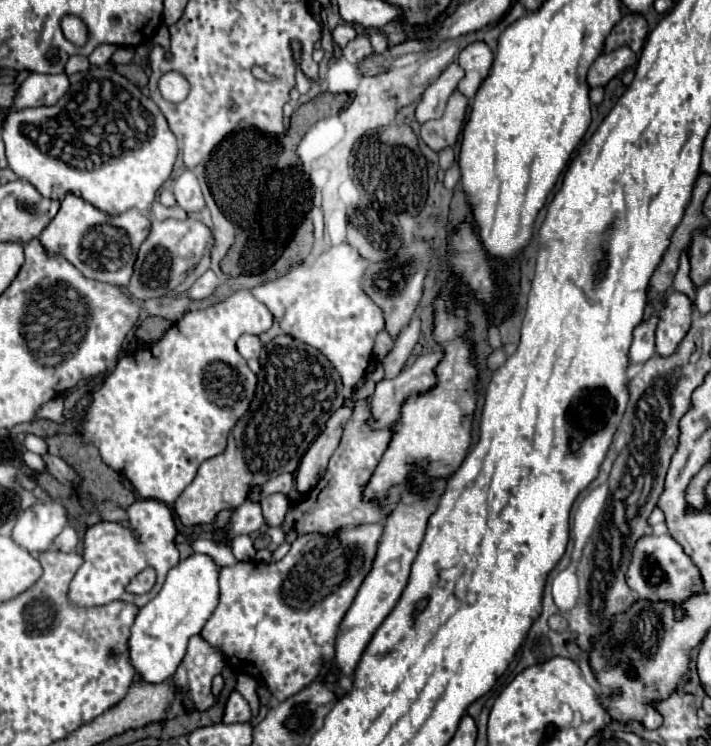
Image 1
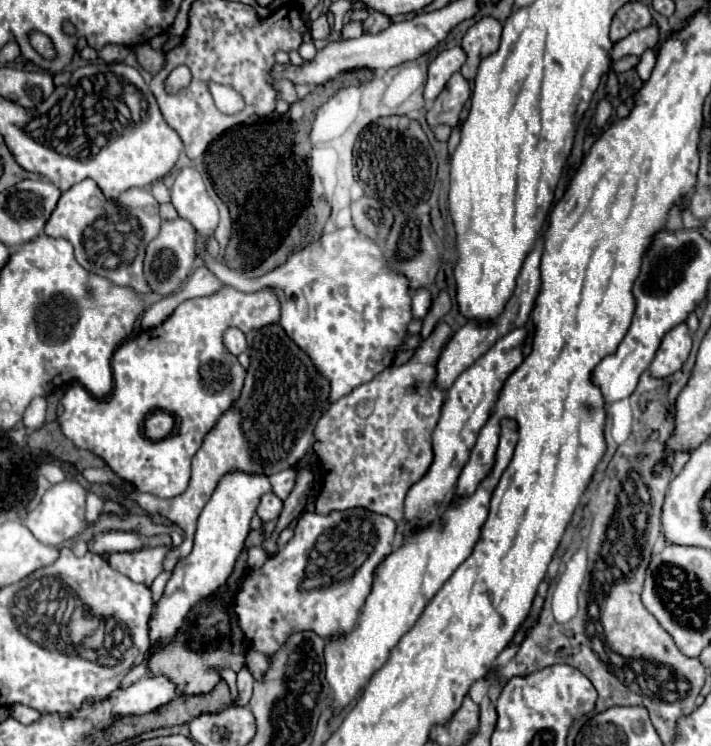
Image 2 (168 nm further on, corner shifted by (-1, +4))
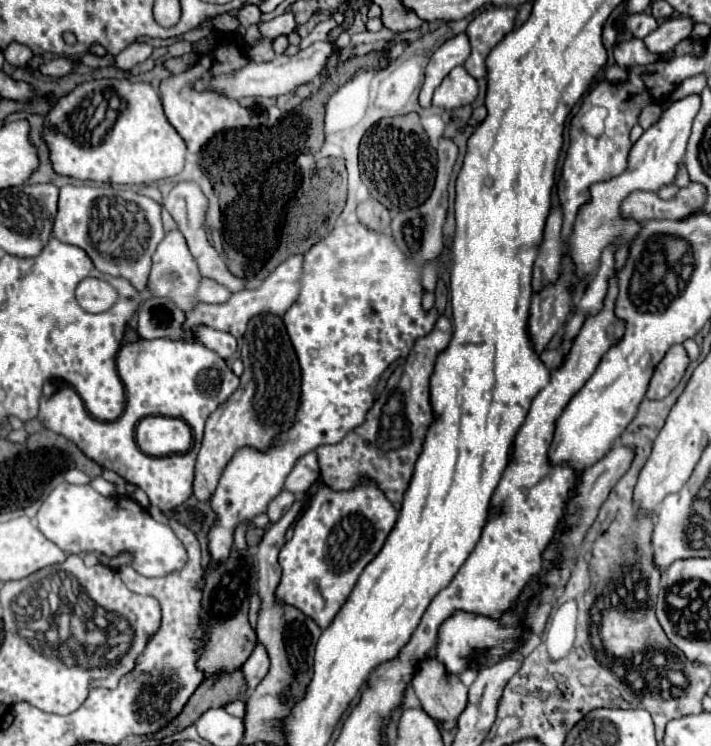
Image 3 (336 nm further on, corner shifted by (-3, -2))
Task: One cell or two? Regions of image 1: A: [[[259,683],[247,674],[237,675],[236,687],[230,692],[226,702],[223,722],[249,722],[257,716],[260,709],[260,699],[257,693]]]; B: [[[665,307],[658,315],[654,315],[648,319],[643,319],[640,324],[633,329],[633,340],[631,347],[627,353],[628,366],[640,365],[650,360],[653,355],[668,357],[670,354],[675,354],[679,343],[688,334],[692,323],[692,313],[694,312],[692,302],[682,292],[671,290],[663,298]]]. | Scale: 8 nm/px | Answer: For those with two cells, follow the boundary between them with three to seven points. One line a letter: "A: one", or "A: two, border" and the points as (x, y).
A: two, border (235, 688), (247, 702), (252, 716)
B: two, border (658, 315), (659, 321), (655, 328), (656, 354)

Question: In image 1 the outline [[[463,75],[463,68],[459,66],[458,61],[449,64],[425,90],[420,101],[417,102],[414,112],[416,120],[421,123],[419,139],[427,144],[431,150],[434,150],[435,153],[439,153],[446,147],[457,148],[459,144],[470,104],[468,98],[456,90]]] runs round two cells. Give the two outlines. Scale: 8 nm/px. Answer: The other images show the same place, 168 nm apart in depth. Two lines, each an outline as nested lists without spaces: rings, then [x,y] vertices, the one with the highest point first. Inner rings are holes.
[[[455,61],[425,90],[415,109],[415,117],[419,123],[441,118],[449,97],[457,89],[464,75],[463,68]]]
[[[456,89],[449,97],[441,118],[421,123],[419,139],[439,153],[446,147],[457,148],[469,113],[470,101]]]

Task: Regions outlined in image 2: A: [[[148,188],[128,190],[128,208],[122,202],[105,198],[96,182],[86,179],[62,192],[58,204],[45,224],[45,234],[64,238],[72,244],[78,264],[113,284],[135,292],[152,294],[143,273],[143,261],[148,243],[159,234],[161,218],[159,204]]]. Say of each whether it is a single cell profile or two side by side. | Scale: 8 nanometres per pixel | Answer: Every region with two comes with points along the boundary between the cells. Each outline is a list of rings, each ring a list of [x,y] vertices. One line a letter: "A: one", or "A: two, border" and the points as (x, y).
A: one

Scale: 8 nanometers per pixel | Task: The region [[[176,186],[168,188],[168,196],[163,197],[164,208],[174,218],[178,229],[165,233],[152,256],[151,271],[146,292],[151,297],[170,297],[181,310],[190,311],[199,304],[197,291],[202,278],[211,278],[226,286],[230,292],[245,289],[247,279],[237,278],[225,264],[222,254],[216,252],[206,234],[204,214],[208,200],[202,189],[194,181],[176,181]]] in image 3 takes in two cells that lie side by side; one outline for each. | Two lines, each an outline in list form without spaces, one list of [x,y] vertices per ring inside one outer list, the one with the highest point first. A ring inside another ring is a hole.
[[[176,181],[174,183],[176,183],[174,188],[168,188],[170,194],[168,193],[168,196],[165,196],[166,198],[163,197],[164,208],[172,215],[178,229],[184,235],[190,253],[194,255],[194,259],[198,263],[201,275],[226,286],[232,293],[245,289],[247,279],[237,278],[230,272],[223,255],[216,252],[216,249],[211,245],[208,234],[206,234],[204,214],[207,212],[208,200],[202,189],[194,181]]]
[[[180,229],[165,233],[152,256],[151,271],[146,292],[151,297],[170,297],[181,310],[190,311],[199,304],[197,291],[202,281],[198,263],[190,253],[187,242]]]

